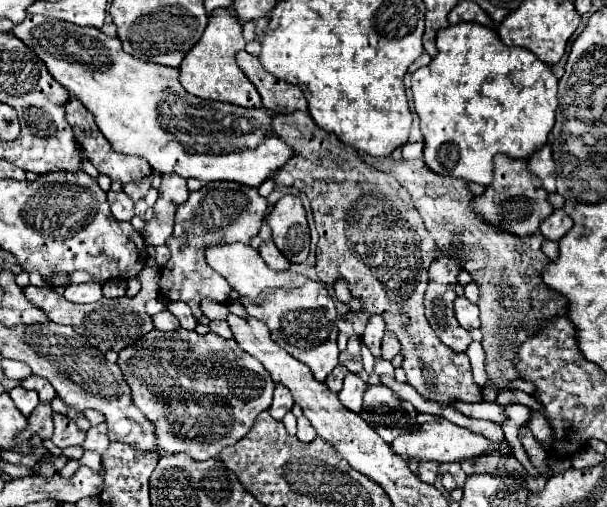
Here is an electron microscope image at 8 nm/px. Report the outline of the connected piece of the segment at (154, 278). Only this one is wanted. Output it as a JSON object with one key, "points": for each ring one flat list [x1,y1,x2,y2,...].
{"points":[[145,265,141,269,141,273,137,275,139,281,141,281,141,291,137,297,129,299,129,297,119,297,119,299,99,299,95,303,89,303,89,305,77,305,77,303,71,303,67,299,63,299,63,295,55,293,55,291,47,291,43,287,25,287,25,297,31,305,39,307,41,311,45,311,45,315,53,321,53,323,59,323,59,325,69,325,69,327,75,327,75,331,79,331,79,335,83,335,93,347,97,347,99,351,107,353,109,349,113,351,121,351,125,349,127,345,133,345,137,339,141,339,145,333,149,333,153,329,153,321,151,317,145,313,145,303,153,297,159,295,159,273,161,269,159,267,149,267]]}

